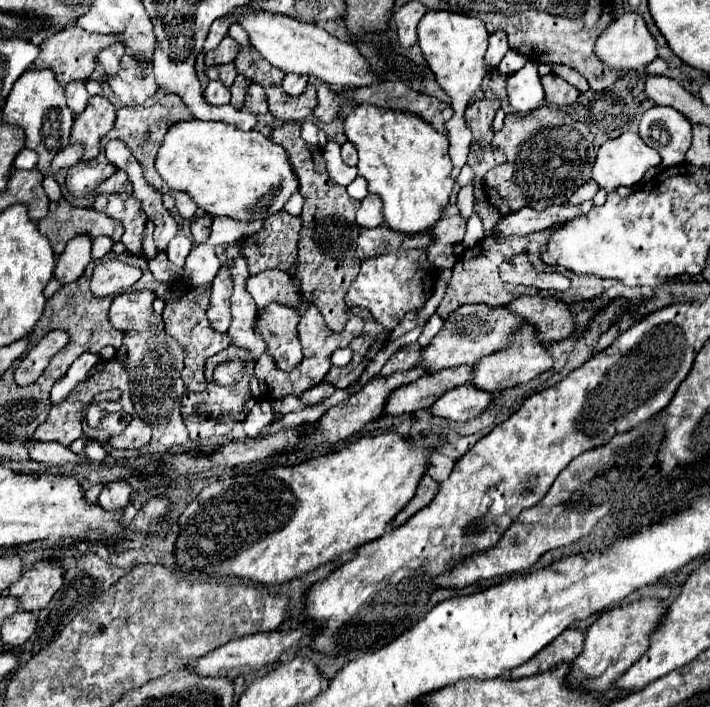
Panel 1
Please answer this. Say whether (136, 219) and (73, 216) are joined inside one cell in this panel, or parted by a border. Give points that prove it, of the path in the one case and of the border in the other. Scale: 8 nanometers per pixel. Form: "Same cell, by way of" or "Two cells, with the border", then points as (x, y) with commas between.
Two cells, with the border (92, 208), (104, 212), (104, 214), (113, 219), (118, 219), (123, 224), (124, 233), (121, 240)

